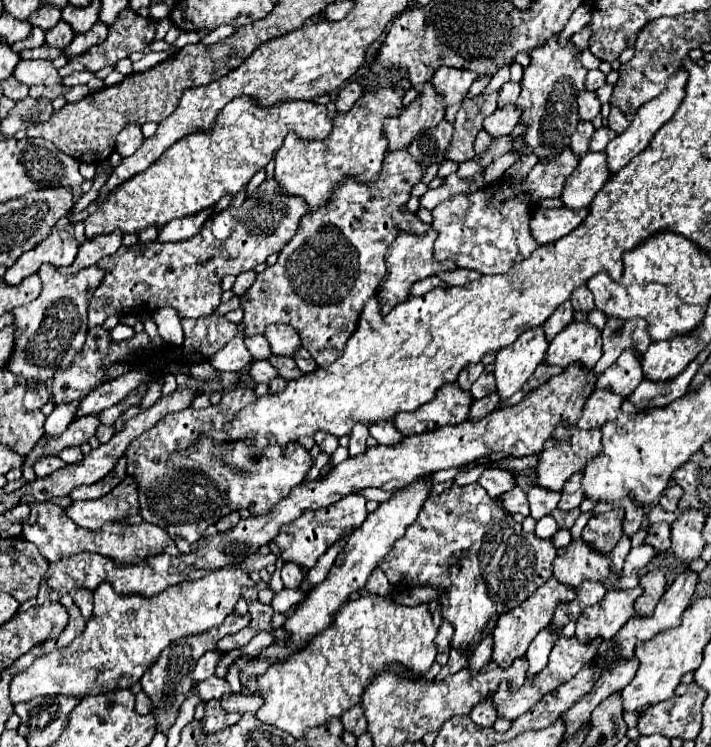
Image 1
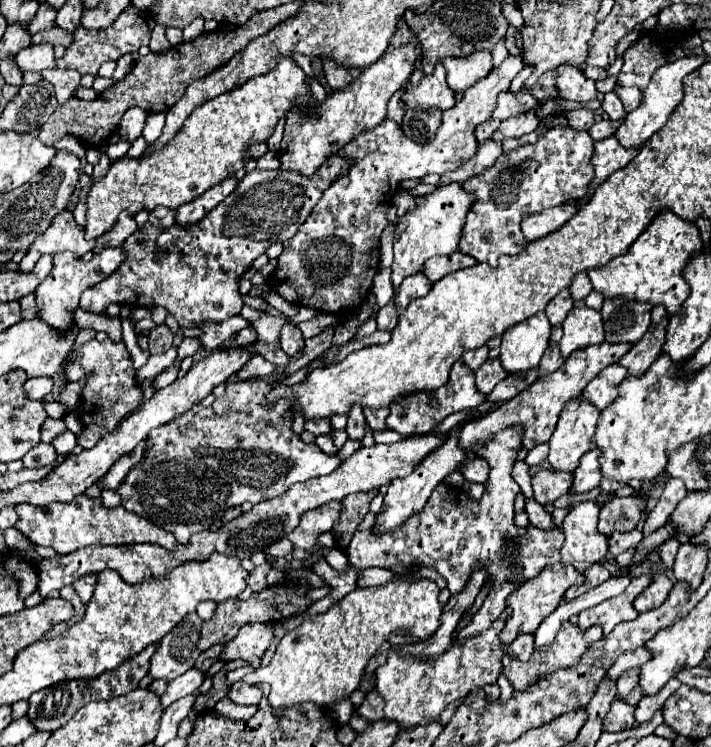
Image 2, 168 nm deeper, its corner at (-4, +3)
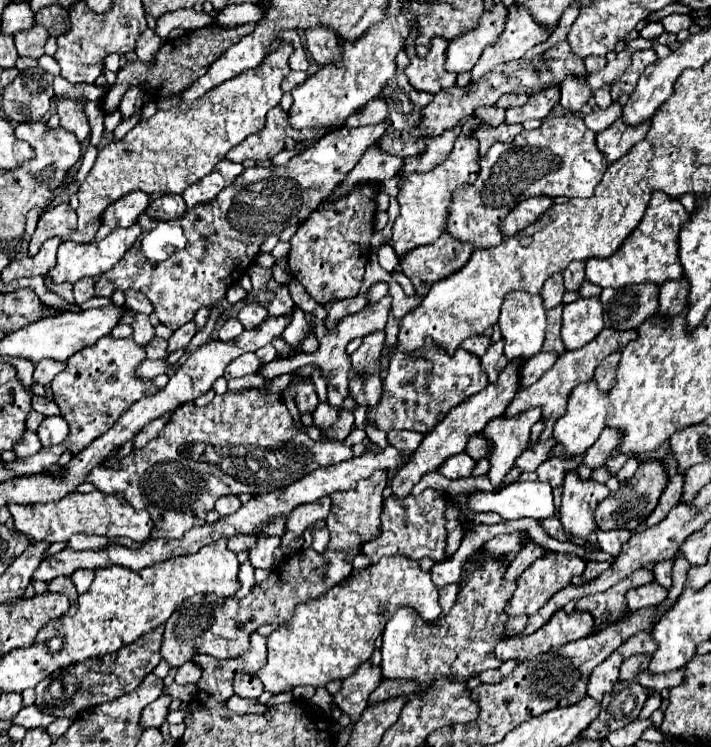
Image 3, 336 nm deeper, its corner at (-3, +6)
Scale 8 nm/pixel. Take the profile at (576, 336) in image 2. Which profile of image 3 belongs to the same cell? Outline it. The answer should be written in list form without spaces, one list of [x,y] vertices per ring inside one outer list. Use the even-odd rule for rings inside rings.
[[[579,298],[563,306],[561,338],[567,350],[577,350],[603,330],[603,310],[597,298]]]

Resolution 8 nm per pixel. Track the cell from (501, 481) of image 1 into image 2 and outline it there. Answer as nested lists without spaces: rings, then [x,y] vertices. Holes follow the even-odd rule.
[[[474,457],[472,461],[468,461],[464,467],[460,467],[460,473],[466,481],[472,481],[472,483],[486,483],[488,479],[488,463],[480,457]]]

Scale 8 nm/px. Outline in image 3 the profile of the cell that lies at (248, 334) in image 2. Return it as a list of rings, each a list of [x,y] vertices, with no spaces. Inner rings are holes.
[[[231,316],[223,326],[221,326],[221,330],[219,330],[219,340],[223,340],[223,342],[229,342],[229,340],[233,340],[233,338],[237,338],[237,336],[241,336],[243,334],[243,324],[235,318],[235,316]]]

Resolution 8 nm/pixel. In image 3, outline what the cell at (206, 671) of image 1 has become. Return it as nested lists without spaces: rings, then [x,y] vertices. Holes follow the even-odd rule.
[[[161,694],[157,700],[153,700],[145,710],[143,710],[143,726],[151,728],[159,728],[163,722],[165,722],[165,716],[167,716],[167,708],[171,704],[171,696],[169,694]]]

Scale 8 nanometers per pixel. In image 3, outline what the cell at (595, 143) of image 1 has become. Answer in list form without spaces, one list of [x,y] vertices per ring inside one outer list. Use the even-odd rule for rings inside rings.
[[[613,102],[611,108],[607,108],[607,110],[595,110],[593,114],[585,116],[585,124],[587,124],[587,128],[593,130],[595,134],[597,134],[597,132],[603,132],[603,130],[609,128],[617,118],[621,118],[621,110],[623,110],[623,106],[621,106],[619,102]]]

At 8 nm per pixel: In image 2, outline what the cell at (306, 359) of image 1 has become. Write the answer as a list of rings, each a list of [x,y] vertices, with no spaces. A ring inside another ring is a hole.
[[[286,323],[280,331],[280,347],[286,355],[296,355],[302,347],[304,347],[304,339],[302,339],[302,331],[296,325]]]

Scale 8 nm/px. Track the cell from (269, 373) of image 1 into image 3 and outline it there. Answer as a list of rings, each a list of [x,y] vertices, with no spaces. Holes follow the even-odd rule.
[[[243,354],[239,356],[235,362],[231,362],[227,368],[225,368],[225,378],[231,380],[231,378],[241,378],[241,376],[247,376],[247,374],[257,374],[261,370],[261,360],[255,356],[255,354]]]

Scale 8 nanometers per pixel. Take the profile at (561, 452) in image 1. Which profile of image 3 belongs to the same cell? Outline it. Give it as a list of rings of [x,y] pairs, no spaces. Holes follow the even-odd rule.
[[[593,380],[585,382],[585,384],[579,384],[571,392],[567,412],[555,422],[555,430],[553,430],[553,440],[557,442],[557,446],[563,448],[565,456],[581,456],[595,444],[601,430],[605,428],[607,408],[609,408],[607,394],[599,392],[599,388],[597,388],[597,384]]]

